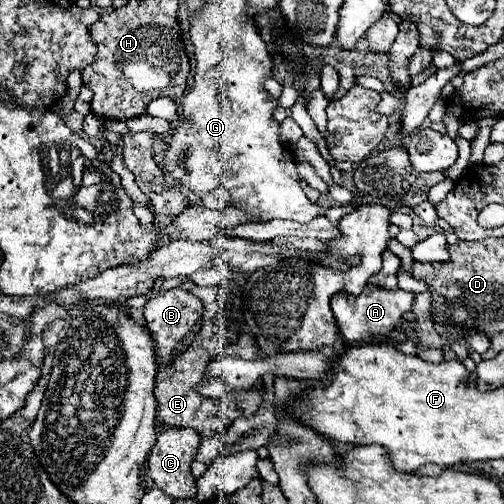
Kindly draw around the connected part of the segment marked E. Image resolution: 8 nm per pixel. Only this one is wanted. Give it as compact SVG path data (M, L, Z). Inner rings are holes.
M209 321L201 325L201 331L193 337L189 347L183 353L177 353L173 359L173 369L175 373L167 379L159 379L155 385L155 397L157 397L157 417L159 423L163 425L177 425L177 427L193 427L197 429L203 437L211 437L223 429L227 429L237 417L253 417L257 409L263 403L263 393L265 389L261 385L251 387L251 389L237 389L231 391L223 399L211 399L203 397L197 393L197 385L203 381L207 373L207 365L217 359L219 355L237 355L245 359L257 359L259 351L255 349L255 337L251 333L239 333L235 343L225 345L225 331L219 329L213 335L209 333Z

